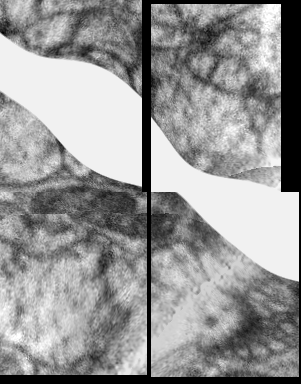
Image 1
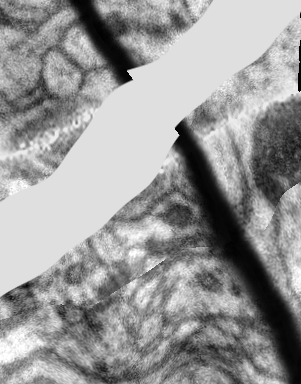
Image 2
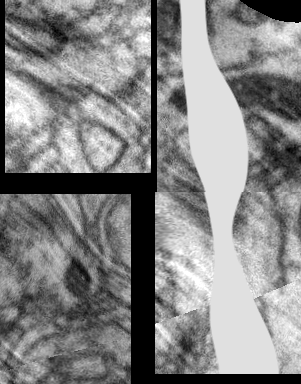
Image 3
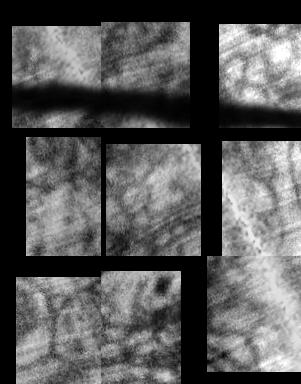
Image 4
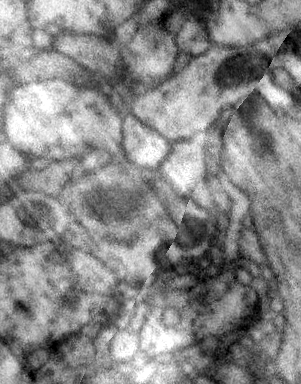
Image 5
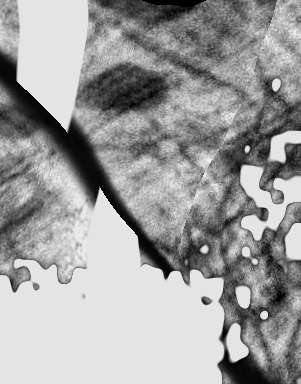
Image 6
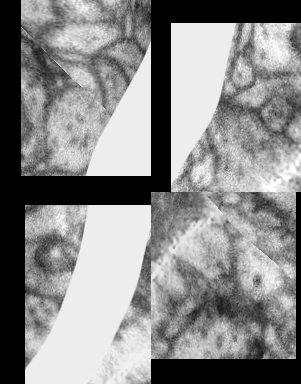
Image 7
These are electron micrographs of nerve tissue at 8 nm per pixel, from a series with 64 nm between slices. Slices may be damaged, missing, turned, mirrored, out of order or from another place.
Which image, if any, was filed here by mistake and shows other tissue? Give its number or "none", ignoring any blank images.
6

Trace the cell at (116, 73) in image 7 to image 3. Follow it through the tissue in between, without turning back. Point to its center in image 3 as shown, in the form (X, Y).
(107, 152)

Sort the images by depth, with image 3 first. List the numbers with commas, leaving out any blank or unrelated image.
3, 5, 2, 4, 1, 7

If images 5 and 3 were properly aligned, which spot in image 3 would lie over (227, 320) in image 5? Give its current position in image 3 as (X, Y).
(163, 345)

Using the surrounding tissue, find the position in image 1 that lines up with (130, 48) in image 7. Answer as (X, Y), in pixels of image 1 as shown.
(118, 30)

